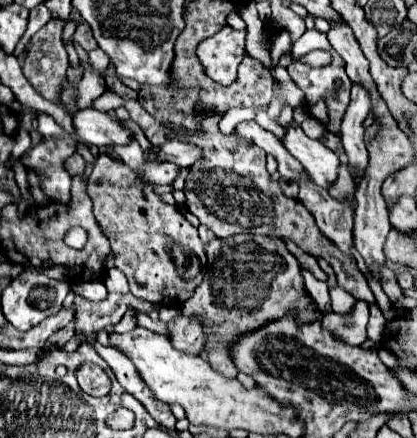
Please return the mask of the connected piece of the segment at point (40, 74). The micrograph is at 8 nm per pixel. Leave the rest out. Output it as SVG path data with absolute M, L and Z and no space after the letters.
M51 19L41 27L29 41L25 57L21 63L27 81L49 101L57 101L57 91L61 91L61 79L69 67L67 51L61 43L63 21Z

